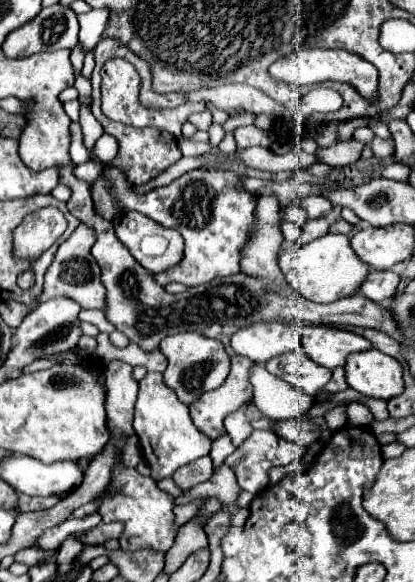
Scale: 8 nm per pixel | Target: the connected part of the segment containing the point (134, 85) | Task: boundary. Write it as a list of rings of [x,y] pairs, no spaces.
[[[111,58],[105,62],[103,70],[103,84],[101,84],[101,94],[103,94],[103,112],[107,118],[115,120],[115,122],[123,122],[136,128],[159,128],[159,130],[167,130],[169,134],[173,134],[175,138],[181,136],[181,122],[186,122],[192,114],[202,112],[206,109],[205,104],[198,103],[185,103],[173,108],[173,110],[147,110],[145,106],[141,106],[139,102],[139,74],[135,72],[133,64],[129,64],[127,60],[121,58]]]

